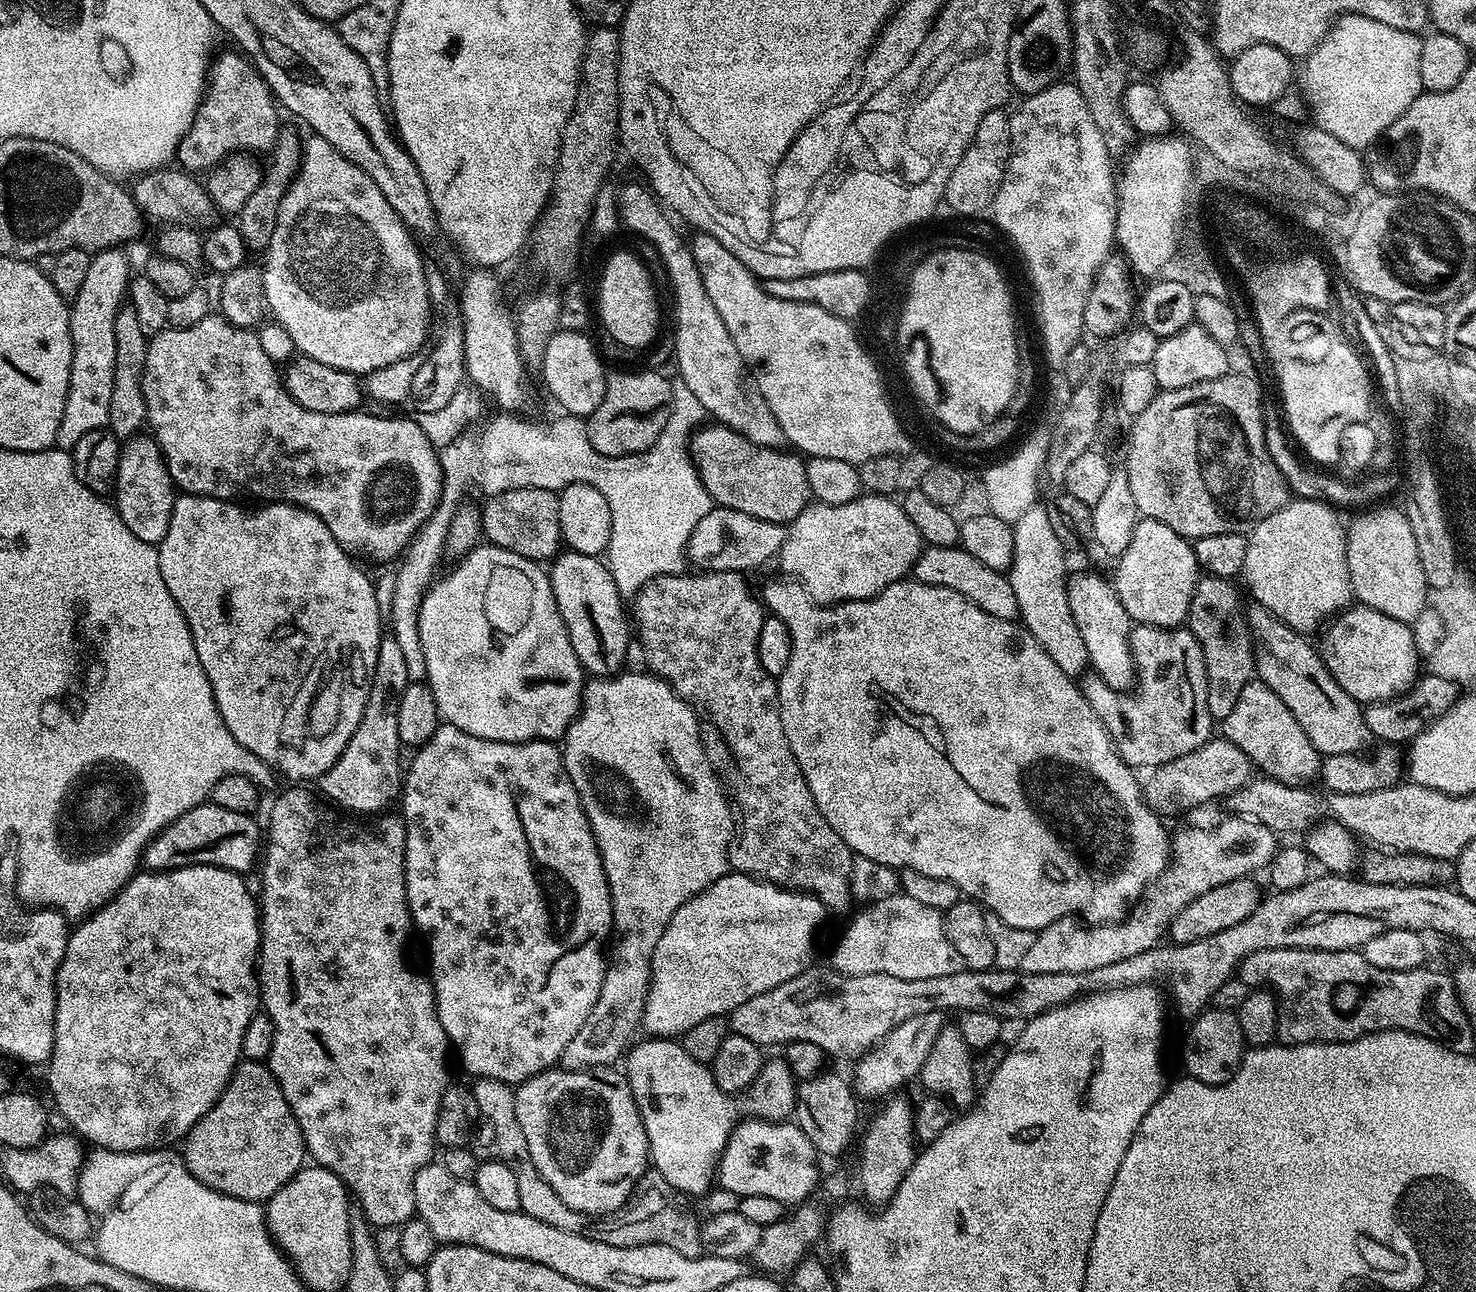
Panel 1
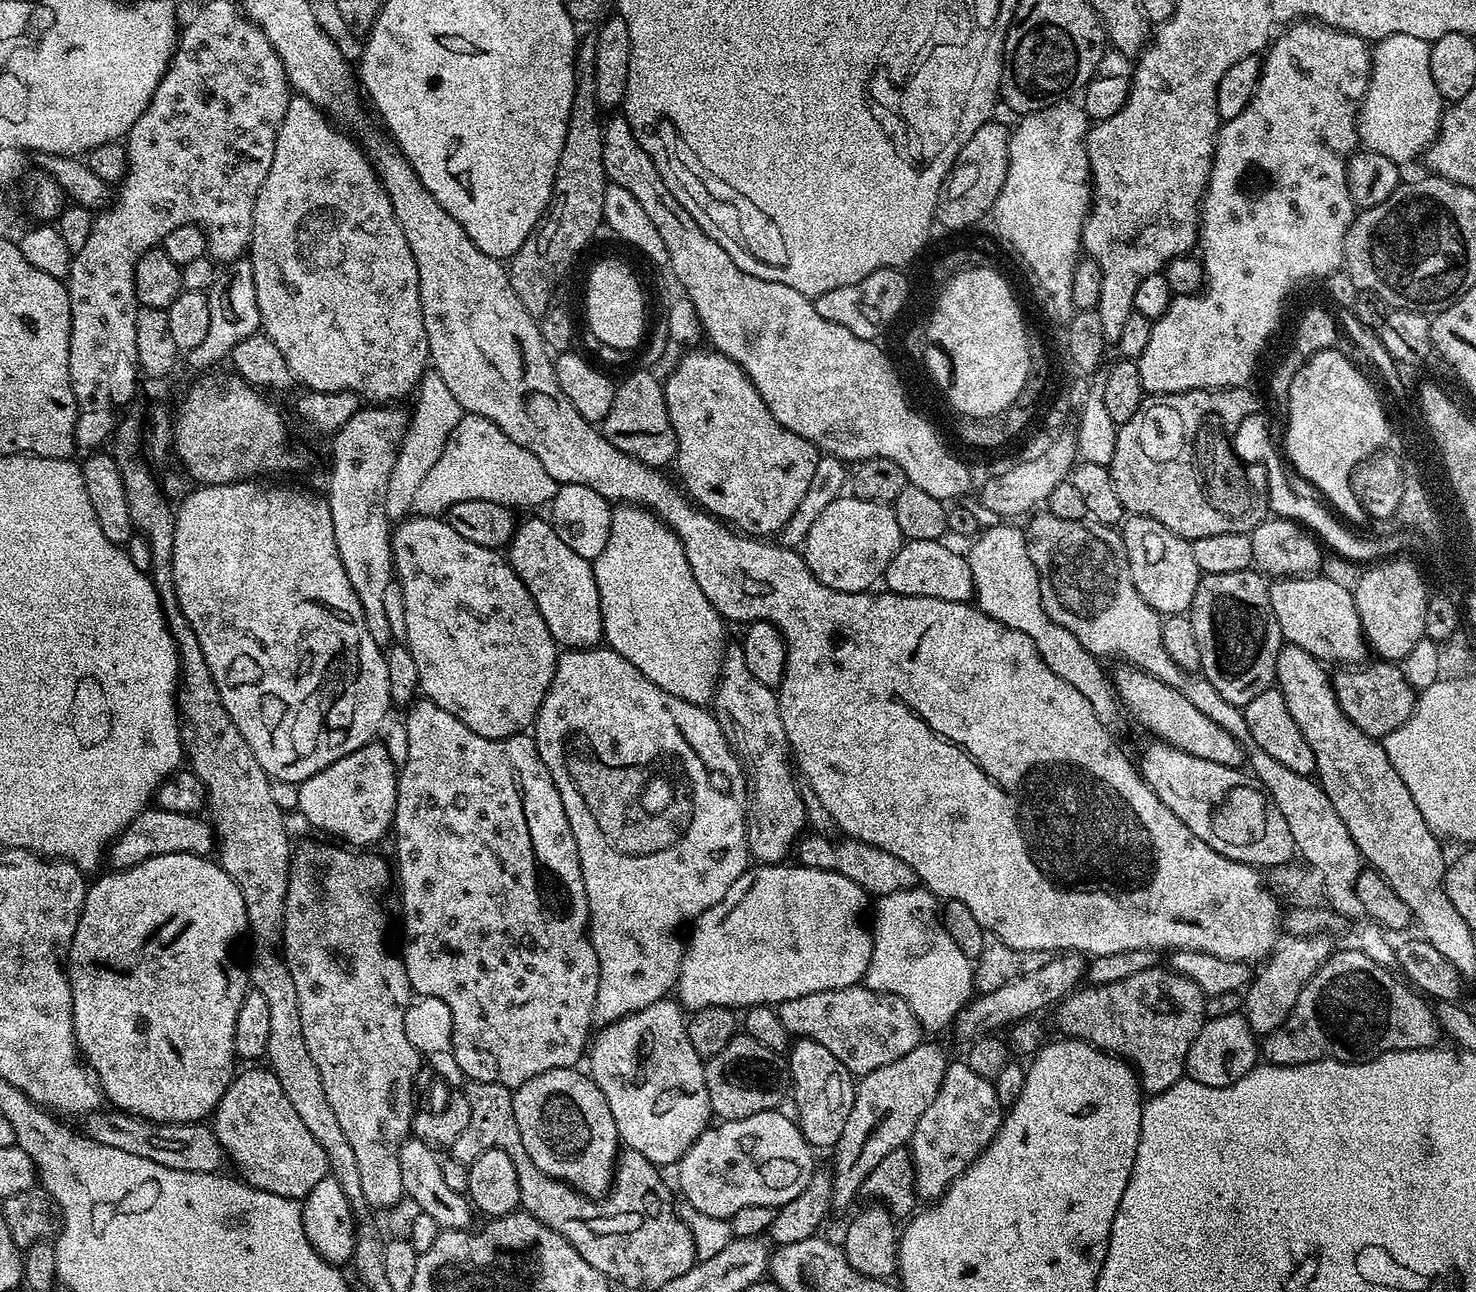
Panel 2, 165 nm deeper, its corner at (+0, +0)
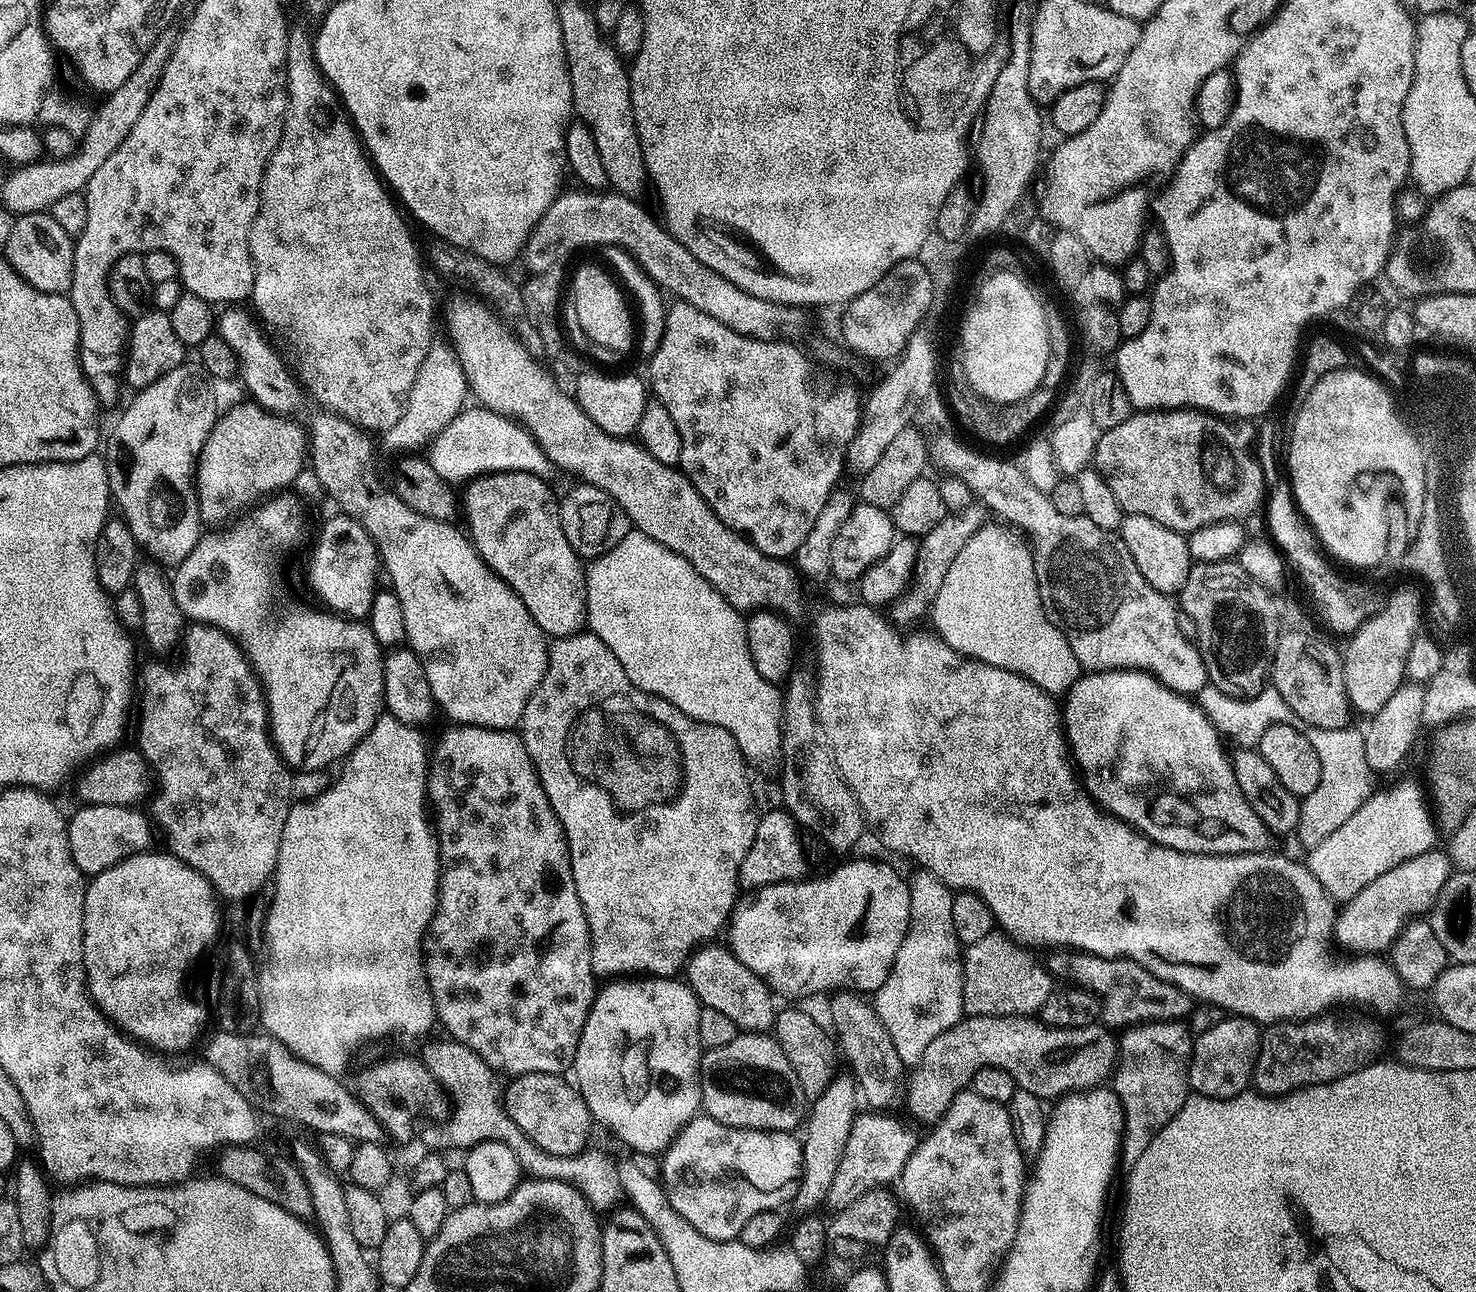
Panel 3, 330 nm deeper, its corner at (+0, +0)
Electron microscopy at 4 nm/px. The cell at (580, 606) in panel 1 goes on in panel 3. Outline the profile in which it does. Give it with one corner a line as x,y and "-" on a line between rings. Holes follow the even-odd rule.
489,472
487,476
478,476
467,485
468,493
465,496
463,493
462,508
463,511
464,508
468,511
469,529
467,528
467,531
470,533
470,539
474,547
476,547
477,554
488,563
490,570
494,570
515,590
518,598
522,598
522,602
526,602
526,610
530,610
530,618
534,618
534,622
538,622
538,626
544,631
545,637
575,636
577,632
585,631
588,619
588,607
586,606
586,564
566,540
562,522
560,521
561,501
548,487
550,487
549,481
538,478
532,472

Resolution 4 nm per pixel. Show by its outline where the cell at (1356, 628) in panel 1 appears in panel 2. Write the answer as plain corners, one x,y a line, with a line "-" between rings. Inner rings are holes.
1305,574
1281,576
1273,579
1268,586
1270,594
1270,606
1274,610
1274,618
1280,627
1280,635
1287,643
1294,646
1302,646
1310,655
1321,662
1337,660
1340,666
1356,666
1366,653
1366,641
1364,631
1360,625
1360,615
1356,609
1356,603
1349,589
1344,589
1336,580
1321,574

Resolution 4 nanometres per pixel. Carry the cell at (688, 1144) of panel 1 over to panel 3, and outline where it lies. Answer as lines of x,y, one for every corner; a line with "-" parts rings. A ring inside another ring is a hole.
650,976
647,978
616,978
599,989
596,994
596,1000
592,1004
591,1010
586,1018
586,1026
582,1030
582,1038
578,1042
578,1054
574,1065
576,1072
575,1087
580,1093
580,1097
586,1102
590,1110
593,1121
604,1128
609,1128
626,1147
632,1148
633,1153
646,1152
649,1154
660,1154
672,1145
683,1128
691,1120
696,1119
701,1111
700,1102
700,1057
702,1049
700,1039
698,1038
698,1014
702,1007
696,995
692,993
687,983
680,978
669,978
666,976

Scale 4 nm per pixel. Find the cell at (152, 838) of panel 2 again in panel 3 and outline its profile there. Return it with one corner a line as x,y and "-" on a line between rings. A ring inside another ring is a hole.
84,804
73,816
67,817
70,854
85,877
97,876
102,870
153,847
153,821
145,813
144,817
140,811
139,807
127,808
121,804

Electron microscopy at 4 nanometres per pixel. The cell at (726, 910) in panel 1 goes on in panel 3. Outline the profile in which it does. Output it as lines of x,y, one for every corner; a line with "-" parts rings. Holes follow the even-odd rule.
852,860
849,864
844,864
841,868
833,870
829,876
820,876
817,880
805,878
802,880
787,880
781,884
767,884
761,888
749,891
748,901
737,903
732,910
732,915
728,917
726,925
727,948
758,978
762,978
765,984
777,997
789,996
789,1001
796,1002
799,996
816,996
819,992
831,993
833,990
851,990
856,994
875,994
877,990
886,982
887,976
891,972
892,964
895,962
896,955
899,952
900,943
902,943
904,934
908,928
908,919
910,918
910,888
909,881
899,876
888,864
875,864
872,860

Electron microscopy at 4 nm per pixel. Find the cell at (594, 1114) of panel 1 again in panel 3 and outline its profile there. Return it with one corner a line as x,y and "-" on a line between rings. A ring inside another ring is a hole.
541,1072
515,1077
509,1083
512,1085
503,1089
504,1109
542,1150
555,1156
576,1156
589,1147
588,1135
594,1129
594,1121
579,1091
564,1079
563,1075

